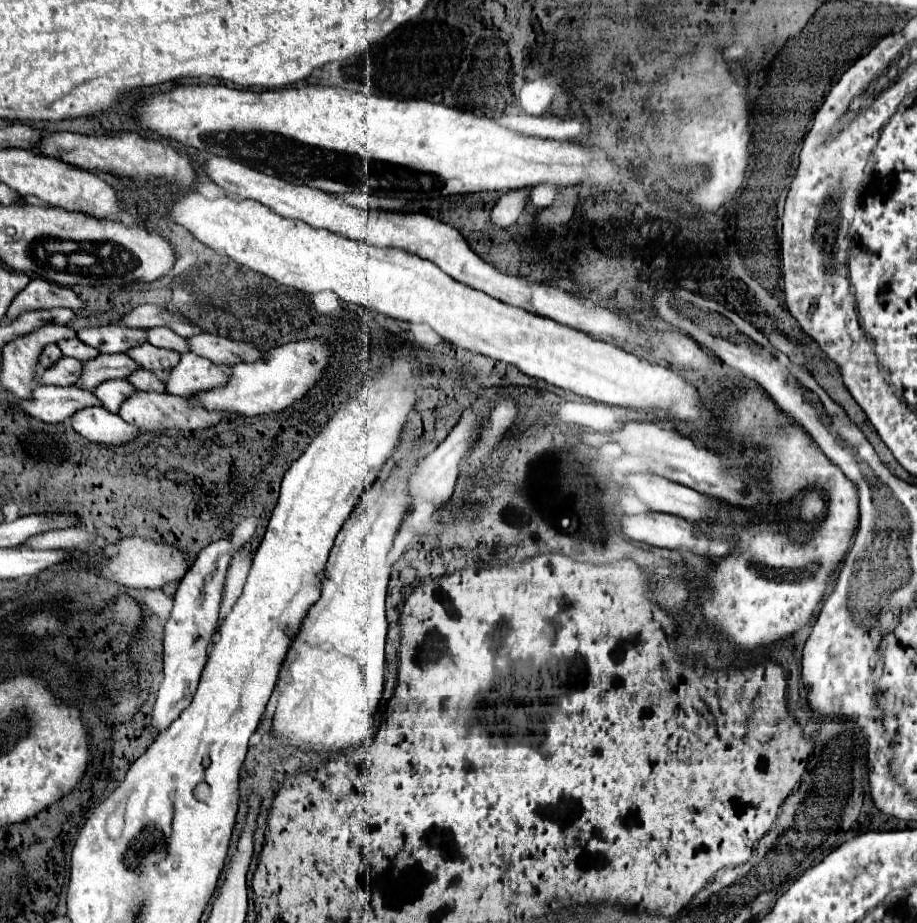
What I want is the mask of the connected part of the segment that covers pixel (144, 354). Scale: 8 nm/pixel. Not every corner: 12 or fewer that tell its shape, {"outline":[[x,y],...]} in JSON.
{"outline":[[151,343],[127,351],[143,369],[169,373],[179,353]]}

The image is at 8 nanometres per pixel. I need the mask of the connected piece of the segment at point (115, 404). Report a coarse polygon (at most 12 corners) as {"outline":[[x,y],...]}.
{"outline":[[125,379],[101,383],[95,395],[103,407],[117,413],[137,389]]}

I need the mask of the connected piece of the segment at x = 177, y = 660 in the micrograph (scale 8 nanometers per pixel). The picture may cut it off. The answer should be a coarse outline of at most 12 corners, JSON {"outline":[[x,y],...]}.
{"outline":[[231,539],[199,551],[165,625],[153,725],[191,703],[217,631]]}

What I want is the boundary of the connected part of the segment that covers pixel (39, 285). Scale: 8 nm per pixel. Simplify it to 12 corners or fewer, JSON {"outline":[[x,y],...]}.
{"outline":[[33,279],[9,305],[7,319],[25,311],[85,303],[69,287]]}

